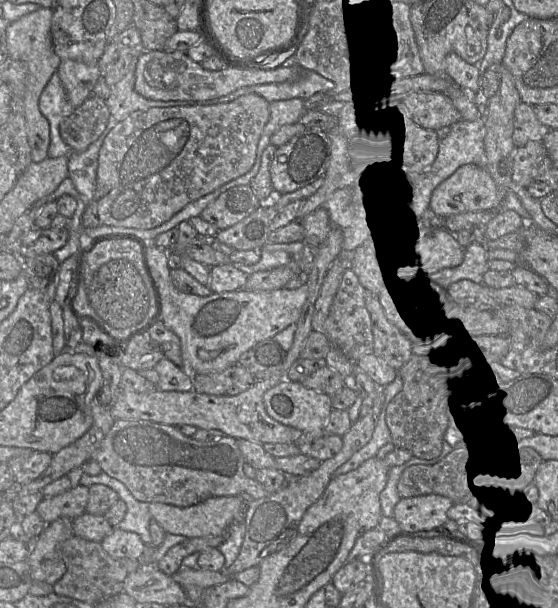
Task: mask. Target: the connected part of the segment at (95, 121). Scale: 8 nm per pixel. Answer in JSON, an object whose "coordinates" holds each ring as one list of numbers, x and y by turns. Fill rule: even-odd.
{"coordinates":[[90,95,82,105,64,118,59,126,61,138,71,152,83,152,105,130,109,120,106,100]]}

